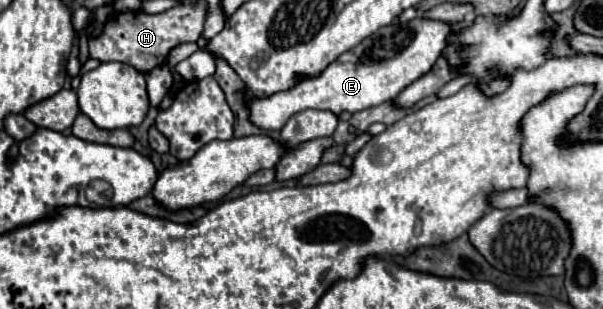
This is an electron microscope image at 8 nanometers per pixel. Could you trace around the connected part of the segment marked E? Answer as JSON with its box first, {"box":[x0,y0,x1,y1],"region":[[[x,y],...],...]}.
{"box":[242,17,470,131],"region":[[[416,17],[408,23],[396,21],[392,25],[380,27],[380,31],[376,31],[374,35],[360,41],[344,55],[340,55],[340,59],[336,59],[336,63],[330,63],[320,75],[314,75],[312,79],[298,79],[296,87],[290,87],[288,91],[278,91],[276,95],[256,99],[244,87],[242,93],[246,109],[250,113],[248,119],[262,131],[280,131],[292,115],[304,109],[326,109],[340,117],[340,113],[344,111],[356,113],[392,101],[404,87],[408,87],[412,81],[416,81],[420,75],[426,75],[432,69],[434,61],[440,57],[446,45],[448,33],[460,31],[468,25],[470,21],[446,25],[440,21]]]}

